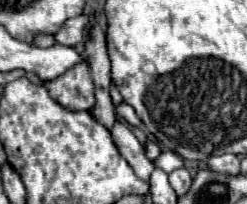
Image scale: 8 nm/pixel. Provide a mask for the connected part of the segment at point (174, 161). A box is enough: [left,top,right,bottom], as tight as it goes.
[154,151,184,173]

